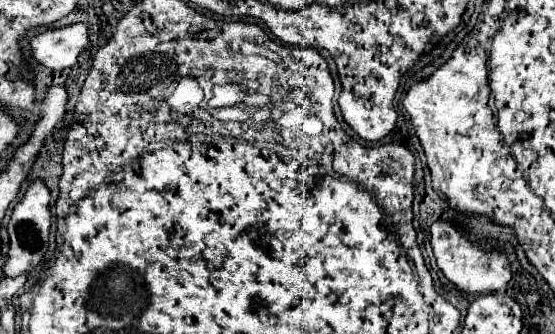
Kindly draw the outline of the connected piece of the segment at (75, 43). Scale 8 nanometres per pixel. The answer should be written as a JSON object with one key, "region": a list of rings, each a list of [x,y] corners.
{"region":[[[72,24],[36,34],[30,40],[32,56],[50,70],[64,70],[76,64],[78,54],[88,46],[88,24]]]}

